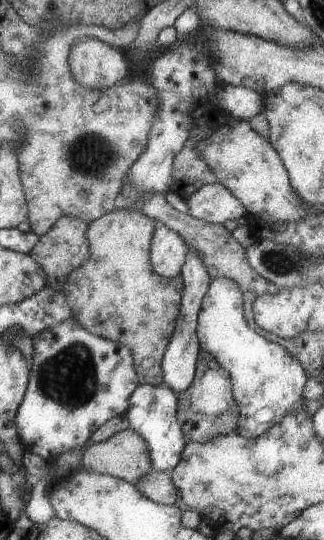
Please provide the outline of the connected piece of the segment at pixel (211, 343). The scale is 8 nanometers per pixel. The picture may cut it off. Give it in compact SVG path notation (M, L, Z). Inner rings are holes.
M223 277L210 279L196 318L196 335L200 350L210 354L230 374L232 394L240 407L237 431L246 439L250 439L259 437L277 424L281 417L296 413L297 409L305 406L307 400L303 396L303 388L307 377L296 356L289 354L289 351L278 343L265 340L247 325L242 314L240 291L235 281Z

